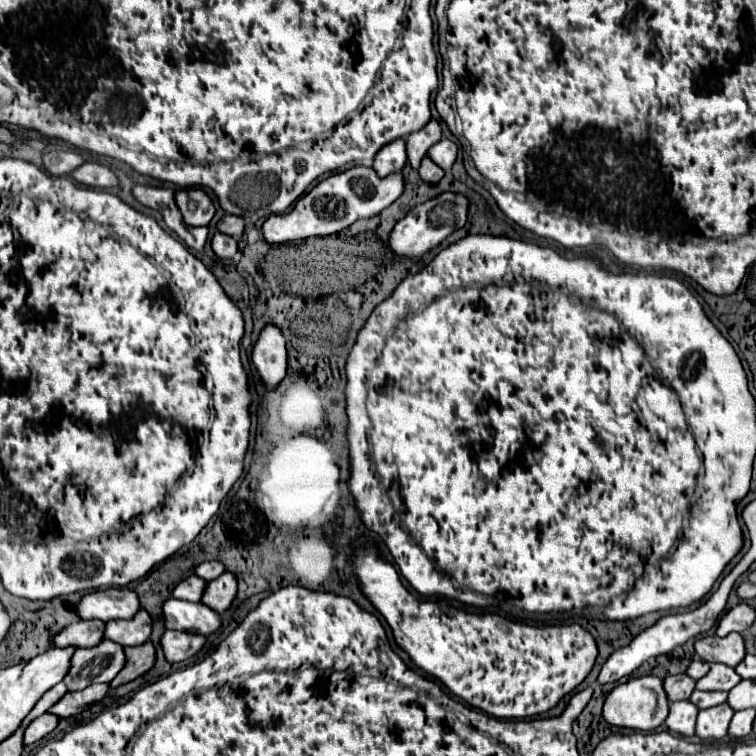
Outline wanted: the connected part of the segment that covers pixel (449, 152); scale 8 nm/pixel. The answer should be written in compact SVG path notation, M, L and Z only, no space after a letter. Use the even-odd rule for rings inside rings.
M443 138L443 140L439 140L437 144L433 144L427 154L429 154L429 158L431 158L435 164L439 164L443 170L451 170L451 166L455 164L455 158L457 158L457 146L455 146L451 140Z

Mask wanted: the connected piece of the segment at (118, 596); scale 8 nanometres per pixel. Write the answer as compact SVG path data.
M107 588L89 592L77 604L77 612L85 620L117 620L117 618L131 618L135 612L141 610L139 596L131 588Z

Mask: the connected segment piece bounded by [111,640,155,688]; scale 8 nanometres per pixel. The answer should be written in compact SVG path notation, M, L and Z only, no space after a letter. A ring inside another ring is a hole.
M147 640L141 646L125 648L125 652L127 652L127 664L125 664L123 672L119 672L119 676L115 676L115 680L111 682L111 688L117 688L121 684L127 684L127 682L143 676L155 664L155 644L151 640Z

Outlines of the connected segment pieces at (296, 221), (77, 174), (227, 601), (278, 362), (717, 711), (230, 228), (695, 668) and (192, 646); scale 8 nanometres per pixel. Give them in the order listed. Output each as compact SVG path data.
M353 166L345 172L333 174L319 182L311 192L301 196L297 204L287 214L269 216L263 224L263 236L269 244L293 242L309 236L329 236L345 230L355 220L371 218L391 206L405 190L405 180L401 172L393 172L385 178L377 176L377 172L369 166Z
M85 162L71 176L77 182L91 186L91 188L113 188L119 184L119 178L107 166L101 166L95 162Z
M225 572L207 584L201 602L215 608L217 612L225 612L235 600L235 596L237 596L237 576Z
M267 324L253 346L251 360L259 370L267 388L275 388L287 370L287 350L283 332L275 324Z
M727 702L701 710L697 716L697 736L715 738L715 740L725 738L729 732L729 722L731 722L733 714L735 714L735 710L731 710Z
M227 214L227 216L223 216L223 218L219 220L217 228L219 228L221 232L225 232L225 234L231 234L231 236L235 236L235 238L241 238L241 234L243 234L243 230L245 230L245 218L243 218L243 216L231 216L231 214Z
M693 658L693 662L691 662L689 668L687 668L687 674L689 674L691 678L699 680L699 678L703 678L703 676L709 672L709 668L711 668L709 662L705 662L705 660L701 660L701 658Z
M167 630L161 638L161 646L169 662L181 662L195 656L203 648L203 644L205 644L205 636L195 632Z

